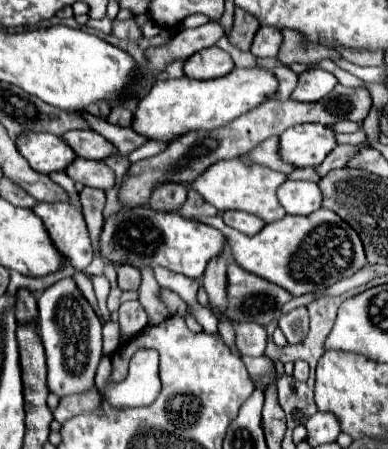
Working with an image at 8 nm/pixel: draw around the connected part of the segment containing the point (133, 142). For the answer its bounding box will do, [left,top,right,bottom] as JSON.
[81,112,147,156]

